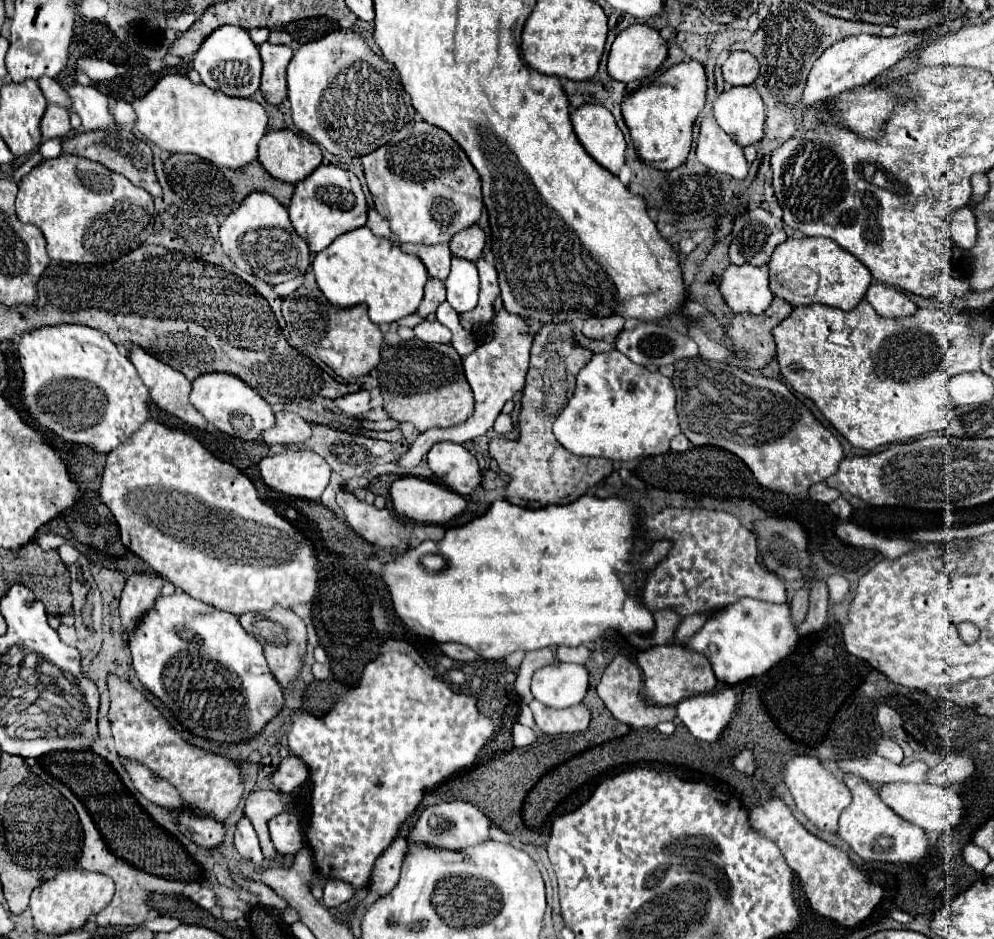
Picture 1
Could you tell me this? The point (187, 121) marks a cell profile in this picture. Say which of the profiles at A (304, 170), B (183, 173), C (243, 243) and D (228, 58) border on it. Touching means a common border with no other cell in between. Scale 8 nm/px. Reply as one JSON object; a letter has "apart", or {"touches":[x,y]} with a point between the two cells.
{"A":{"touches":[259,143]},"B":{"touches":[211,162]},"C":"apart","D":{"touches":[224,92]}}

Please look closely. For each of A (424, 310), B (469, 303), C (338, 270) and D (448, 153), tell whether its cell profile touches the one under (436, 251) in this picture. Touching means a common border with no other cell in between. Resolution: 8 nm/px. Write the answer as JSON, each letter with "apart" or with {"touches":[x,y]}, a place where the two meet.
{"A":{"touches":[436,277]},"B":{"touches":[450,268]},"C":{"touches":[415,256]},"D":{"touches":[424,244]}}

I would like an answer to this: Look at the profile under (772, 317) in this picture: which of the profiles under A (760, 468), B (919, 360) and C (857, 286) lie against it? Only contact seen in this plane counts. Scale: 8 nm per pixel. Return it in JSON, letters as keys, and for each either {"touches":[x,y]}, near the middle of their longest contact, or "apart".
{"A":{"touches":[742,368]},"B":{"touches":[773,335]},"C":{"touches":[785,300]}}

